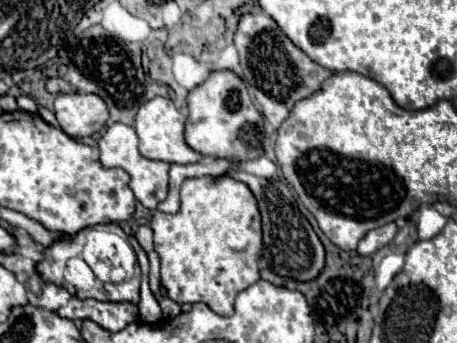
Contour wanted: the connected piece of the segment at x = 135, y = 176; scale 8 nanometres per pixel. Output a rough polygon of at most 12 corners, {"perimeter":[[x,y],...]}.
{"perimeter":[[133,126],[101,136],[99,160],[123,168],[135,198],[155,210],[167,196],[169,164],[143,158]]}

